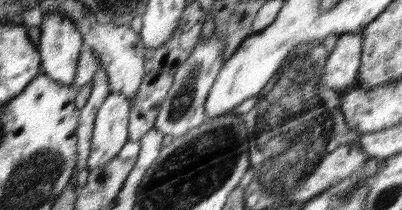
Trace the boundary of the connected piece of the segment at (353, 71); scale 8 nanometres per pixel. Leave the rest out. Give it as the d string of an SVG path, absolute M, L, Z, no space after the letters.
M363 33L341 34L334 49L327 56L321 84L345 93L358 82L362 65Z

